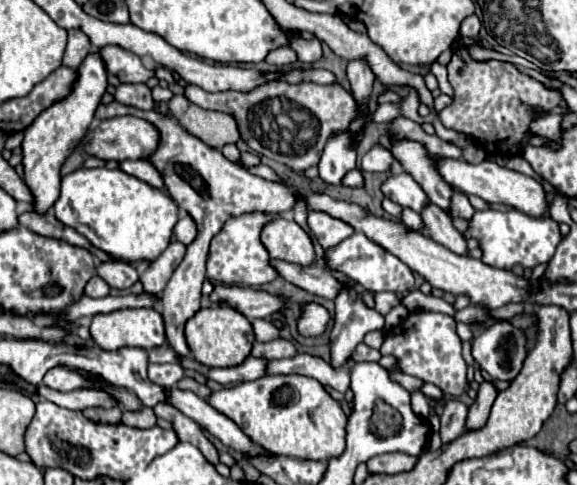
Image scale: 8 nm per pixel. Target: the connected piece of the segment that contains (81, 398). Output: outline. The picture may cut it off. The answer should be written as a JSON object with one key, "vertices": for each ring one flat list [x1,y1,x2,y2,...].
{"vertices":[[46,385,38,387,38,395,42,395,44,399,66,407,66,409,88,409,88,407,114,407,116,403,110,403,110,399,106,399,106,395,102,395,102,391,70,391,70,393,60,393,54,391]]}

